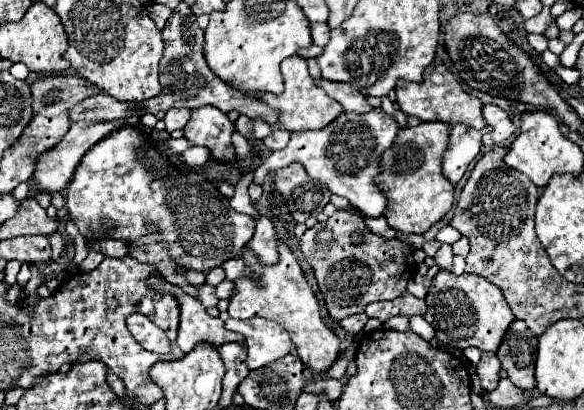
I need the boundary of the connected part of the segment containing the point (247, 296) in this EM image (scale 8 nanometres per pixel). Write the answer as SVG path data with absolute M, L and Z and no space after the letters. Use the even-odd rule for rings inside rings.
M285 243L279 245L279 253L281 259L277 265L265 267L257 261L257 255L249 249L243 249L241 259L249 265L251 271L255 271L261 279L253 281L249 277L237 279L237 293L231 297L231 305L229 305L229 315L235 319L253 319L253 317L263 317L263 319L271 319L277 321L289 335L291 341L295 343L295 349L301 357L301 361L317 371L323 373L327 371L333 361L337 361L339 357L339 339L337 335L333 335L333 331L323 323L321 313L319 313L319 303L309 287L309 283L303 277L303 271L295 259L295 255L289 251L289 247Z

